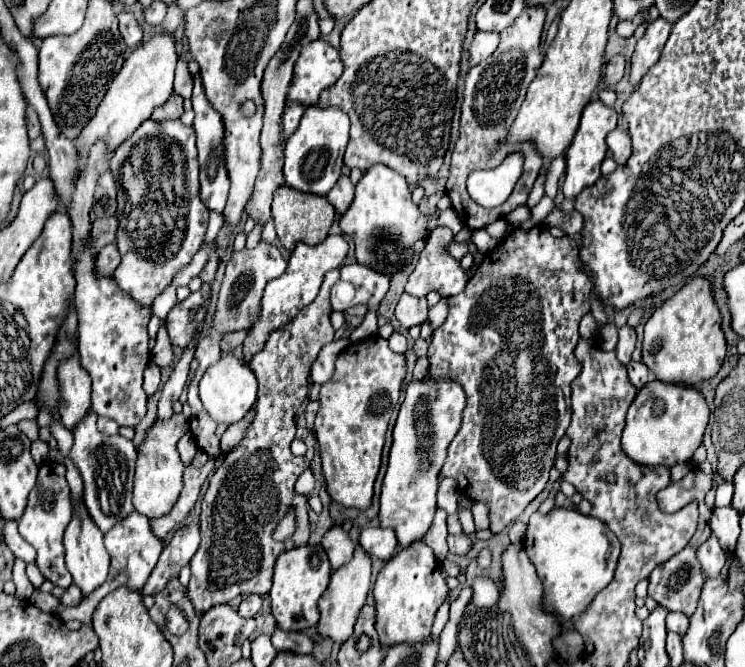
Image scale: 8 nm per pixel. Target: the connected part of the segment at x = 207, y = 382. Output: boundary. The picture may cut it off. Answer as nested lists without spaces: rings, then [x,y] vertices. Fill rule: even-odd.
[[[227,354],[217,364],[207,368],[199,384],[199,396],[211,420],[215,420],[217,424],[235,424],[249,412],[249,408],[257,400],[257,378],[239,358]]]

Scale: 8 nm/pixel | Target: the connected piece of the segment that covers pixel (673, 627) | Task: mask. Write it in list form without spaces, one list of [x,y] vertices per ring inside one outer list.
[[[671,612],[667,616],[667,630],[677,632],[677,634],[685,634],[689,630],[689,618],[683,612]]]

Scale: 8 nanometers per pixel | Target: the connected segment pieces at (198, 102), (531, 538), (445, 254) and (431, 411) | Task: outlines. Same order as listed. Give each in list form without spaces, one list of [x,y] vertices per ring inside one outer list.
[[[199,74],[193,76],[195,78],[195,88],[193,88],[193,110],[195,110],[195,120],[193,120],[193,128],[197,132],[197,148],[199,148],[199,164],[201,164],[201,200],[205,202],[205,206],[209,210],[217,210],[223,212],[225,202],[227,202],[227,194],[229,194],[229,176],[227,176],[227,168],[225,168],[225,124],[219,116],[219,112],[211,106],[211,102],[207,100],[205,92],[203,92],[203,84],[199,80]]]
[[[555,506],[549,514],[541,516],[541,514],[533,514],[525,540],[523,540],[523,548],[527,552],[527,556],[531,558],[531,562],[537,568],[537,574],[543,582],[545,588],[545,608],[555,612],[561,618],[573,618],[579,616],[589,604],[591,600],[611,582],[613,572],[617,568],[617,560],[621,554],[621,544],[617,540],[617,536],[597,518],[593,516],[585,516],[575,508],[563,508],[563,506]]]
[[[437,226],[429,232],[425,248],[419,254],[417,266],[409,274],[409,280],[407,280],[407,286],[405,286],[407,294],[421,298],[421,296],[427,296],[431,290],[437,290],[441,296],[453,296],[453,294],[463,292],[469,278],[467,278],[467,270],[463,270],[459,260],[455,260],[447,250],[451,246],[451,242],[453,242],[453,232],[447,226]]]
[[[421,378],[407,386],[405,402],[399,410],[393,430],[393,446],[389,452],[389,466],[381,490],[379,524],[393,528],[399,546],[421,540],[431,526],[435,514],[435,494],[439,486],[439,474],[447,458],[447,448],[459,430],[461,412],[465,408],[465,392],[455,380]]]

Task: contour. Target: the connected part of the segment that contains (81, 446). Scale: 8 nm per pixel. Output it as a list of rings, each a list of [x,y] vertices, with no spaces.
[[[89,410],[87,416],[73,428],[73,448],[69,450],[69,456],[81,472],[83,486],[85,486],[85,506],[87,506],[93,522],[99,526],[101,532],[109,532],[115,524],[119,524],[123,518],[127,518],[135,510],[131,504],[133,476],[135,476],[135,466],[137,466],[137,450],[135,450],[133,442],[123,436],[103,436],[97,430],[97,414],[93,410]]]

